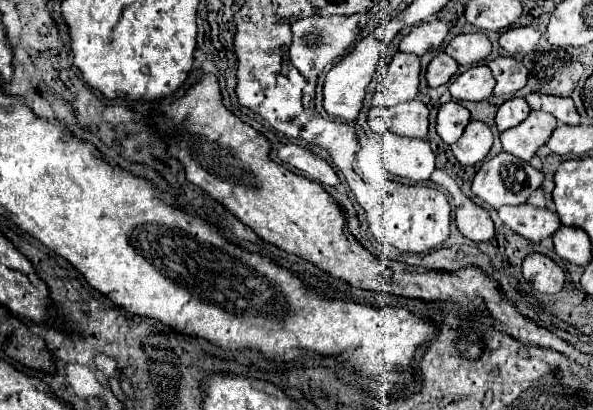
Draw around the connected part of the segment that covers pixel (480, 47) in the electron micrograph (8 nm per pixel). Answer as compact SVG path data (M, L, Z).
M463 33L451 39L445 53L451 55L459 65L473 65L491 53L491 41L485 33Z

